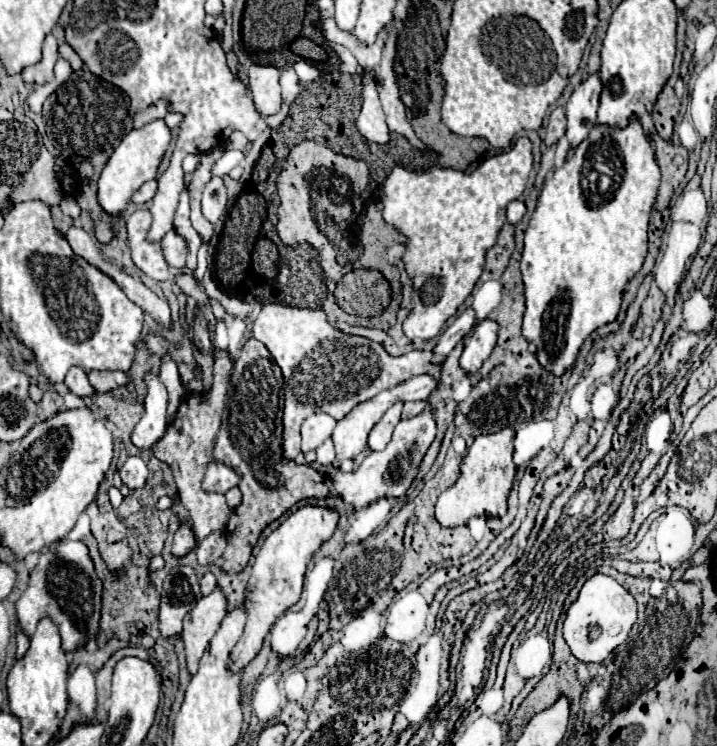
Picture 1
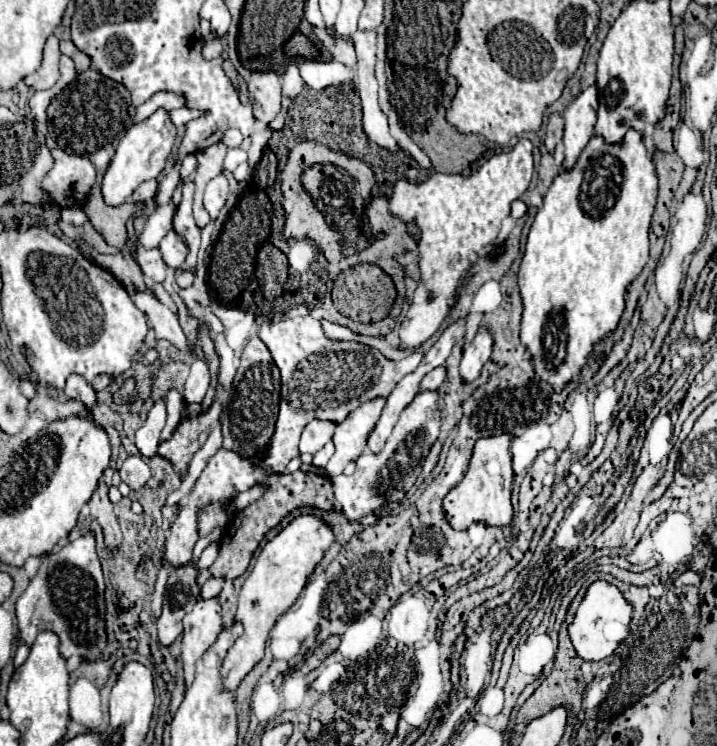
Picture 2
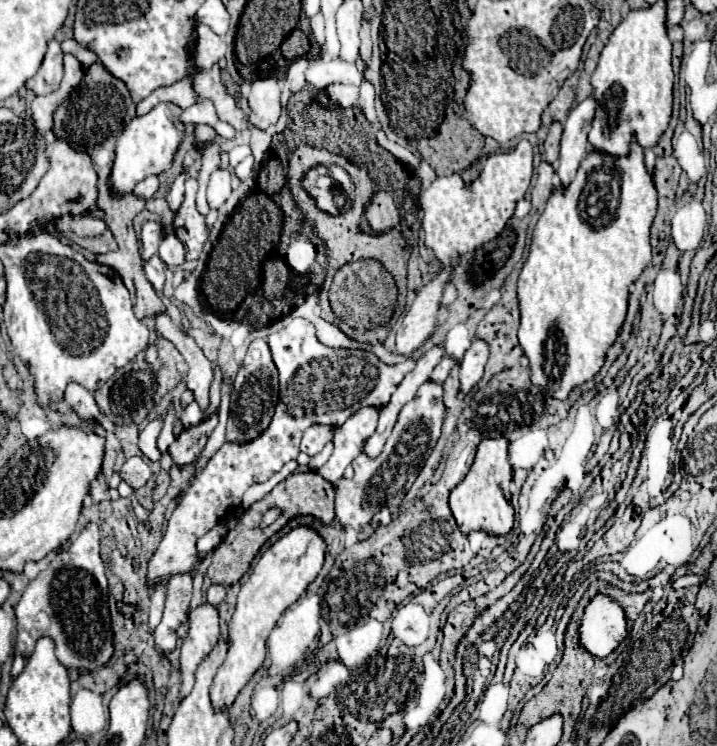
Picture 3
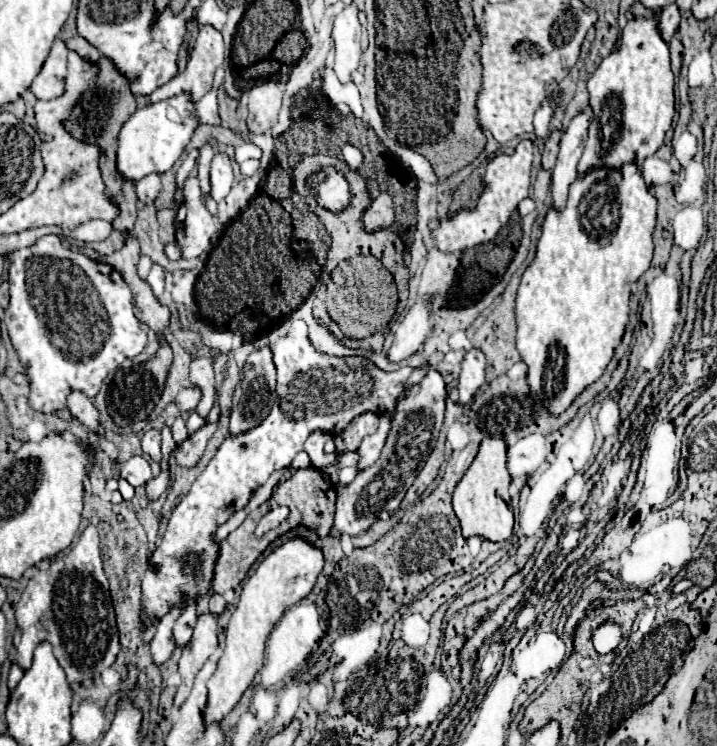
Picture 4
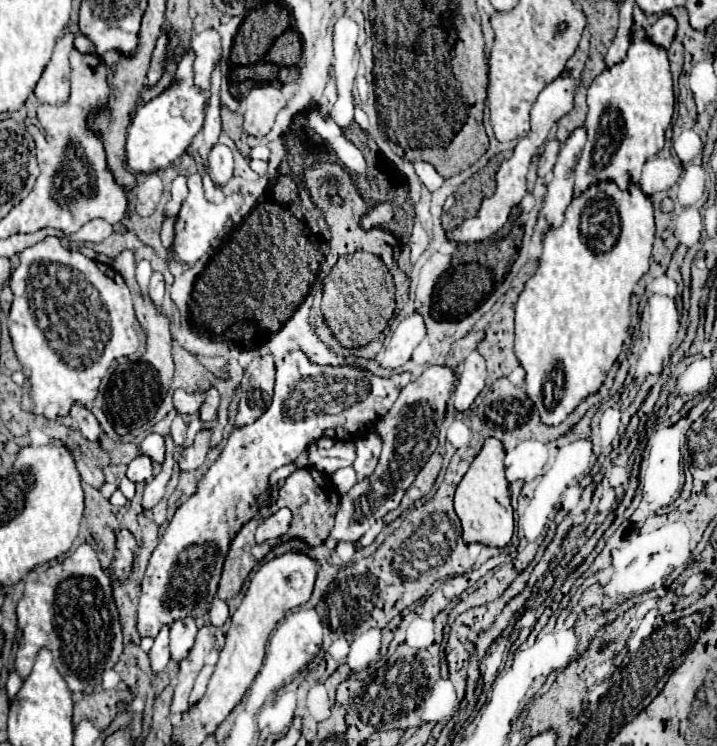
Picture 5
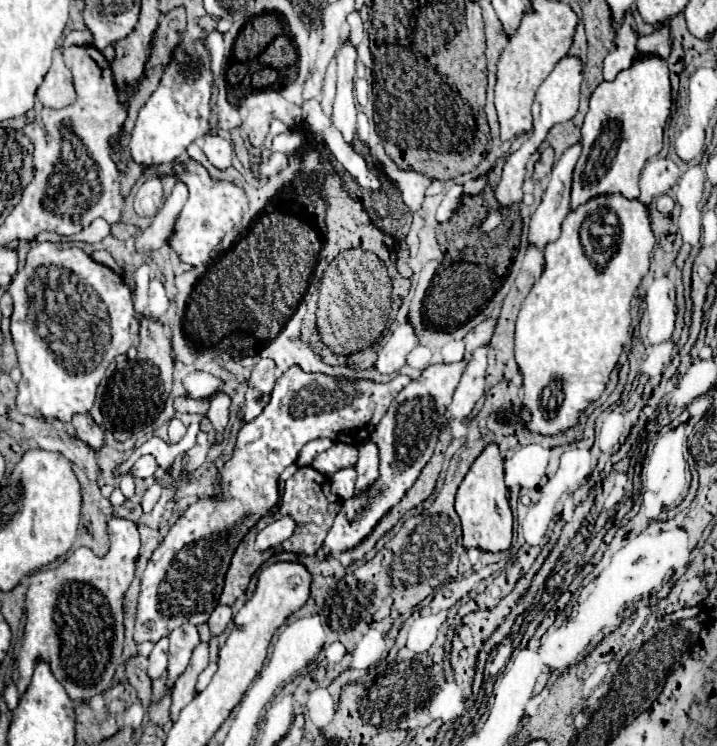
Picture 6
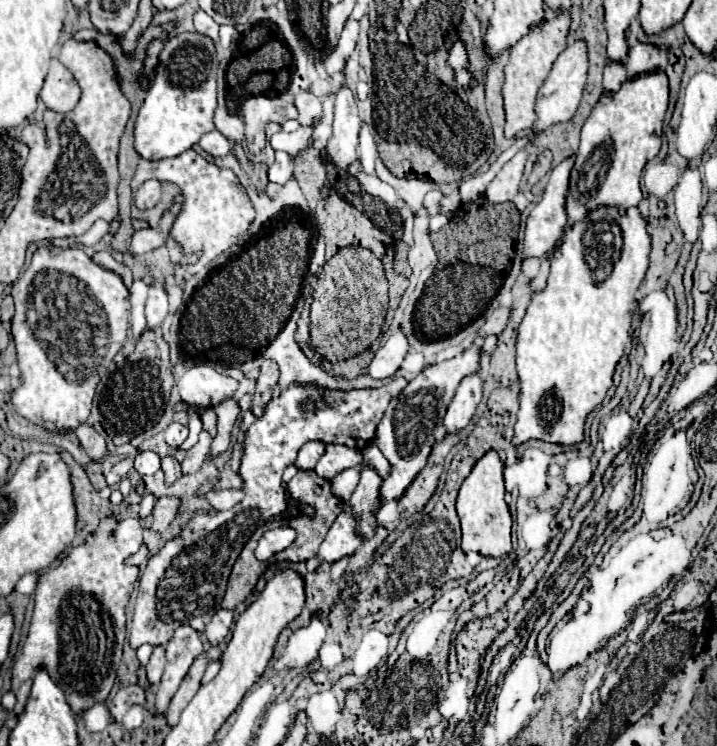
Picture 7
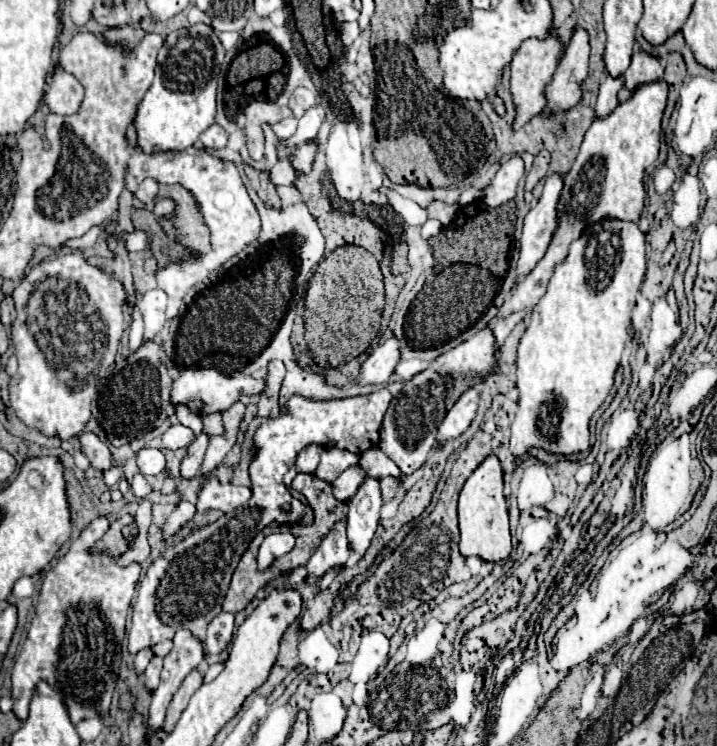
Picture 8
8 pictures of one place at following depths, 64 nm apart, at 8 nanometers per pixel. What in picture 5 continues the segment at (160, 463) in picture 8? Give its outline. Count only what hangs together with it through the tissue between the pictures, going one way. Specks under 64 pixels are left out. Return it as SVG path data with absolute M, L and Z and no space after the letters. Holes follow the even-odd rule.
M148 456L134 458L126 468L126 478L130 482L146 482L152 478L152 460Z

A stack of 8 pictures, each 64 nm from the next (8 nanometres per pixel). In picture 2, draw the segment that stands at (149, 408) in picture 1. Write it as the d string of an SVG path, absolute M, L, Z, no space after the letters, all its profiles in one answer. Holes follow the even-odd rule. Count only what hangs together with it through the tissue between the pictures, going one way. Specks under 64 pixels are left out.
M160 398L160 400L154 400L146 420L136 430L136 448L140 450L140 454L144 454L148 458L156 456L156 448L160 444L164 420L166 420L166 400Z

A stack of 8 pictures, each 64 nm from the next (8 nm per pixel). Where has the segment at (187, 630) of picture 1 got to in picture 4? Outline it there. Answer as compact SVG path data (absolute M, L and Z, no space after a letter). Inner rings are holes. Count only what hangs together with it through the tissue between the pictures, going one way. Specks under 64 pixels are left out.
M212 612L200 614L190 642L182 648L182 658L180 658L182 684L178 686L178 692L174 696L176 708L188 698L196 672L202 668L202 664L216 648L218 648L218 616Z

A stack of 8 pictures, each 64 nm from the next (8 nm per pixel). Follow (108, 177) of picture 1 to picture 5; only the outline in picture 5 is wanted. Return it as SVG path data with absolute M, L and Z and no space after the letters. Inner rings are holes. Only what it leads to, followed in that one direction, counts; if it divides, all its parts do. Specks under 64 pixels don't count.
M188 54L180 60L176 70L176 86L166 88L160 96L152 98L144 106L140 106L126 130L126 168L132 174L150 174L158 170L166 170L176 158L180 158L190 146L192 138L204 126L204 104L208 96L194 86L192 82L192 62L194 54Z

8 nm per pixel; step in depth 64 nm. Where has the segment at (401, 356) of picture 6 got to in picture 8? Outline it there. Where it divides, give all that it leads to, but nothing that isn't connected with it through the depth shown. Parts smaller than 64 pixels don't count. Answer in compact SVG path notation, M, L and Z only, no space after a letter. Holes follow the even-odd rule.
M390 336L384 344L380 344L368 360L362 364L358 382L360 384L386 384L394 374L396 364L400 362L400 342L396 336Z

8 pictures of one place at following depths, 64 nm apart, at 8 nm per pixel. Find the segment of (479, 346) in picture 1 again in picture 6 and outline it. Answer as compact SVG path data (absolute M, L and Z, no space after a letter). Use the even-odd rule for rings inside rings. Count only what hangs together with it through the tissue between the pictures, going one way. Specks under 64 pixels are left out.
M482 346L472 352L466 364L466 370L450 404L450 418L464 420L470 416L474 404L484 394L484 374L486 374L486 348Z

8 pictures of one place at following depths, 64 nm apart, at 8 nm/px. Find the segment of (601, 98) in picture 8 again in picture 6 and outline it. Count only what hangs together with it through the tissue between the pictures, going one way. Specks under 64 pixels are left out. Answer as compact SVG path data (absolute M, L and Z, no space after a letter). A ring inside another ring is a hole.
M626 12L616 32L614 44L608 56L604 58L604 78L606 80L614 80L614 72L620 72L622 68L626 68L626 64L630 64L636 52L636 42L638 38L632 32L632 12Z

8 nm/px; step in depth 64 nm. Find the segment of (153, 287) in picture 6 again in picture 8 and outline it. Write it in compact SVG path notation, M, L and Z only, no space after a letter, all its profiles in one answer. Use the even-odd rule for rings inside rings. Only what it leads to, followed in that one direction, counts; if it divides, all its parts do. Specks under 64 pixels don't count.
M160 288L148 290L140 302L140 312L144 316L144 340L152 340L166 322L166 292Z

